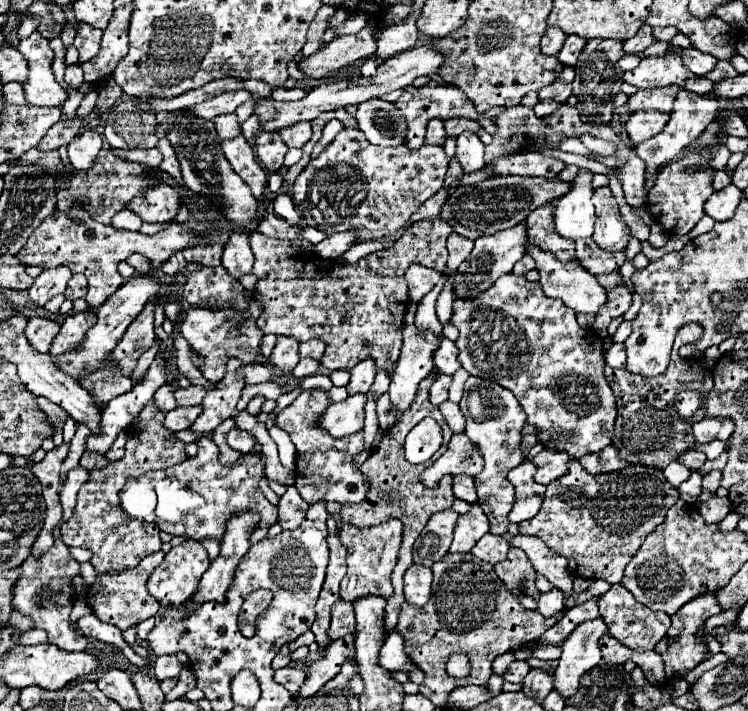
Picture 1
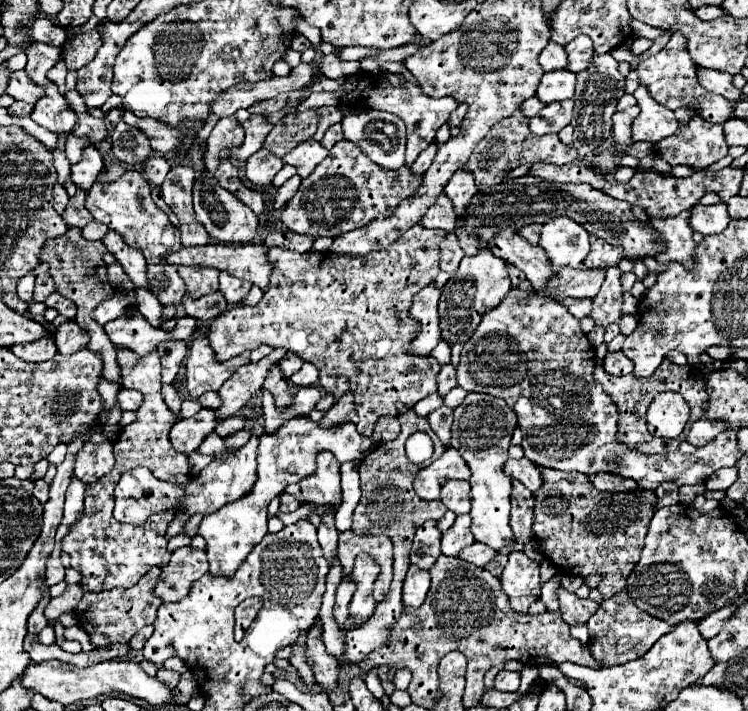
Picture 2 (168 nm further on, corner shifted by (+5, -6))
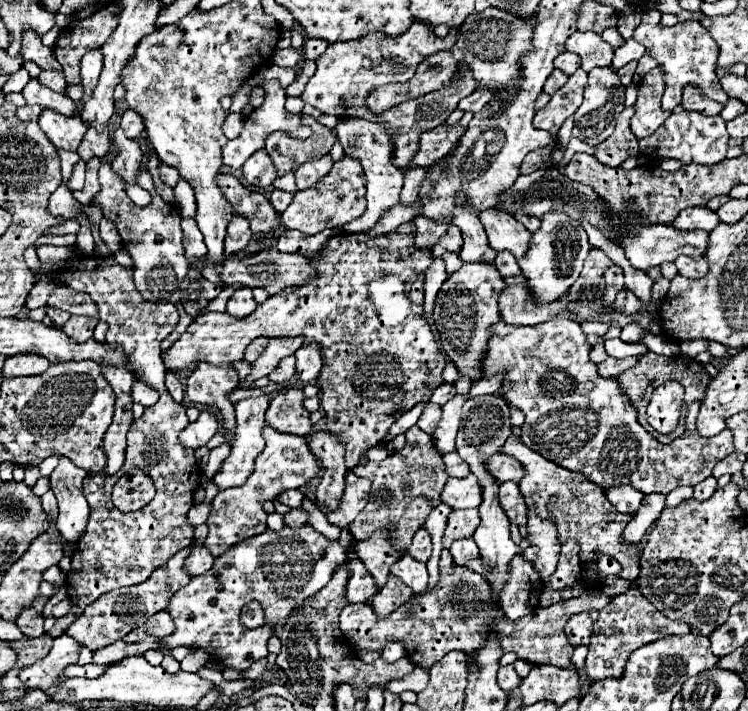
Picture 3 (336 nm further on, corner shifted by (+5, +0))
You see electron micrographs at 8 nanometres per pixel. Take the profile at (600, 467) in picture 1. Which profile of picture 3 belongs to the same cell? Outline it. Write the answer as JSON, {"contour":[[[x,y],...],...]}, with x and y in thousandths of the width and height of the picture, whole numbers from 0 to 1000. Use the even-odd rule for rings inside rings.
{"contour":[[[834,682],[834,685],[818,685],[810,691],[810,699],[813,705],[829,719],[829,722],[840,722],[840,724],[850,724],[856,710],[858,710],[858,702],[861,696],[856,691],[850,691],[848,685],[842,682]]]}

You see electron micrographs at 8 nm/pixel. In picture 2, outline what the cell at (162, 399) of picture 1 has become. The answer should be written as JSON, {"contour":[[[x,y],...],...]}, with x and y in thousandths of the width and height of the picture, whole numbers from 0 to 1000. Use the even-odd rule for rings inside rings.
{"contour":[[[219,541],[217,544],[217,558],[219,558],[222,570],[227,572],[227,578],[233,578],[238,584],[241,581],[241,558],[238,558],[235,547],[230,541]]]}

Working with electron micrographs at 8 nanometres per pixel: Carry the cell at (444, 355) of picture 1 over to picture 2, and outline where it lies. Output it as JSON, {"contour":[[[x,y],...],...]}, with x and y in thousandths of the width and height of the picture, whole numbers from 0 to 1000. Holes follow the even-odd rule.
{"contour":[[[596,511],[586,525],[586,553],[594,558],[604,544],[610,544],[610,519],[604,511]]]}

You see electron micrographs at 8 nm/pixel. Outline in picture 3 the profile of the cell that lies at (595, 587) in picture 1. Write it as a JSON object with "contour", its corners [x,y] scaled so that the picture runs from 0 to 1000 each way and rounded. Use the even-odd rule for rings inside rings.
{"contour":[[[799,859],[789,862],[775,862],[775,865],[767,865],[759,879],[757,879],[757,896],[762,899],[762,907],[765,910],[773,910],[773,907],[789,907],[789,896],[791,896],[791,879],[794,879],[794,871],[791,865],[797,865],[799,871]]]}

